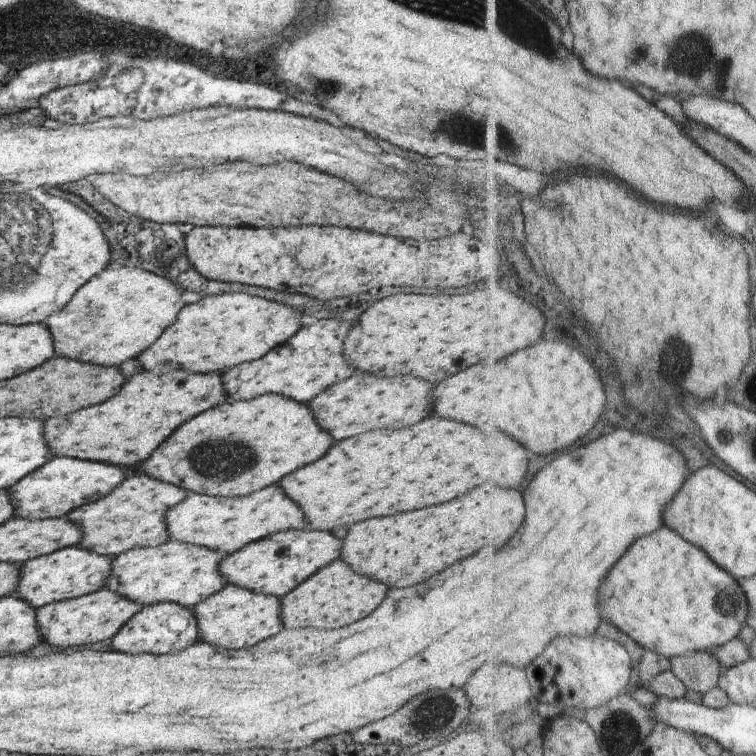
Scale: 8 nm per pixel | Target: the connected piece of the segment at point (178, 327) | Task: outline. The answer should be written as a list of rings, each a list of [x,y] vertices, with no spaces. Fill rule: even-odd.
[[[248,293],[204,295],[200,301],[184,305],[174,324],[134,360],[140,364],[141,371],[154,374],[168,374],[173,370],[222,373],[240,363],[258,360],[273,348],[286,344],[303,327],[301,316],[300,310],[292,306]]]

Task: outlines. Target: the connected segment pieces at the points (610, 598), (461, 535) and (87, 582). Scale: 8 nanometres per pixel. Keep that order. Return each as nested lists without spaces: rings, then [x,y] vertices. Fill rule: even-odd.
[[[672,528],[654,530],[652,536],[634,538],[626,552],[616,560],[616,568],[608,570],[610,576],[598,588],[598,606],[604,608],[602,618],[619,626],[642,646],[665,655],[670,660],[698,651],[712,651],[738,638],[751,615],[751,600],[735,574],[720,566],[700,545],[689,541]]]
[[[474,488],[472,492],[434,508],[422,508],[398,516],[366,520],[350,526],[342,542],[342,560],[356,574],[370,576],[386,586],[412,586],[424,582],[484,546],[506,546],[522,528],[528,515],[528,505],[522,490],[508,488]]]
[[[72,546],[27,560],[19,567],[20,580],[13,594],[22,600],[27,600],[32,608],[38,609],[45,604],[68,600],[102,589],[112,570],[112,561],[109,556],[100,556],[95,552]]]

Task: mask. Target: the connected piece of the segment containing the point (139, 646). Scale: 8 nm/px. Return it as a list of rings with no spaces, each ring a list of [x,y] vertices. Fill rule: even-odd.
[[[158,603],[143,607],[111,638],[111,650],[128,654],[172,654],[192,646],[198,638],[198,622],[191,609],[176,603]]]

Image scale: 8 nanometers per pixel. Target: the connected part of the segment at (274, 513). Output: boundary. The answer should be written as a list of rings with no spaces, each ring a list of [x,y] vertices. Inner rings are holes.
[[[279,484],[234,498],[188,493],[180,504],[164,514],[164,524],[170,541],[185,542],[224,554],[232,554],[244,545],[272,533],[311,529],[298,504],[286,496]]]

